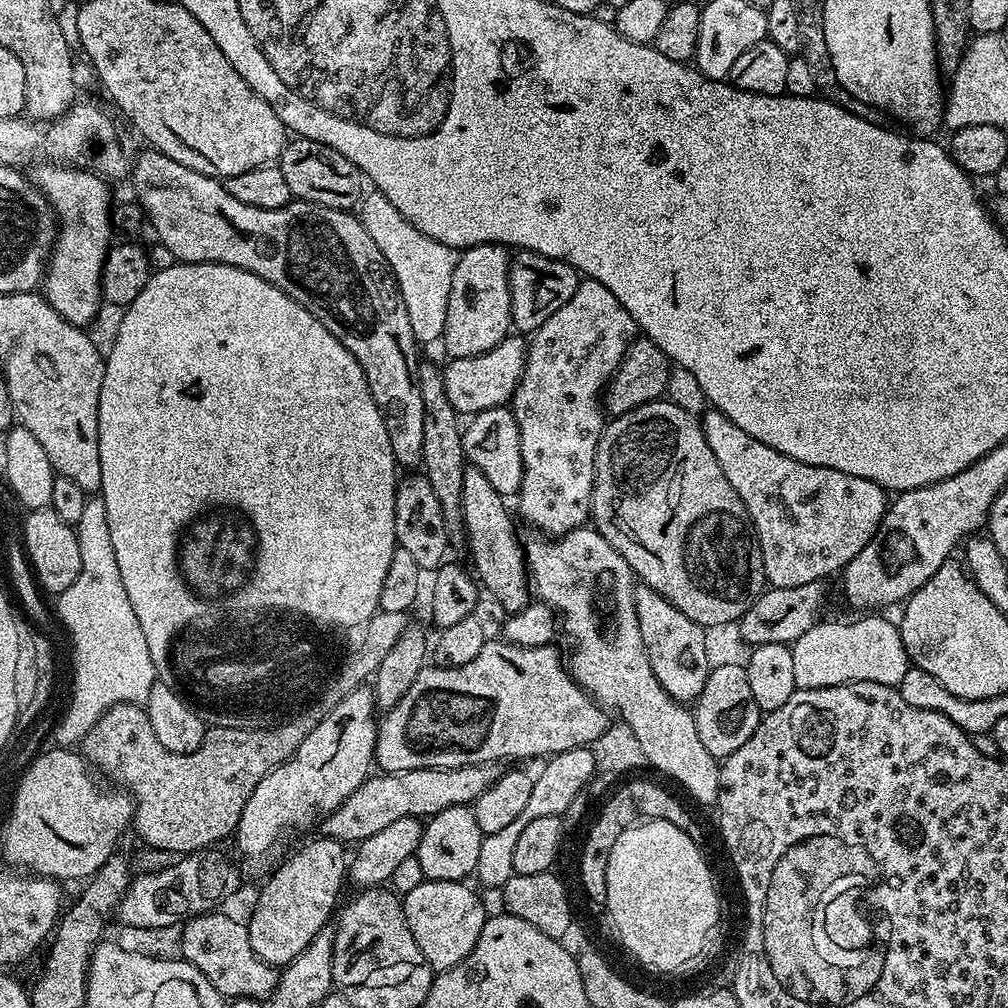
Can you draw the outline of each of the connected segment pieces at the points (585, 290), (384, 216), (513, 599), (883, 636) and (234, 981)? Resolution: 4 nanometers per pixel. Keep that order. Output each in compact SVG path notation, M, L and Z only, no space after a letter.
M587 278L581 279L578 290L574 290L570 302L566 302L566 306L561 306L556 313L550 314L550 318L546 318L546 322L542 322L539 330L531 333L526 344L528 353L524 359L522 378L514 390L510 407L514 414L514 422L518 422L518 438L522 442L522 466L524 469L522 470L522 482L518 493L520 516L530 527L537 528L534 529L537 533L548 538L559 538L576 528L585 527L589 523L592 514L592 491L594 490L594 462L596 461L600 436L604 433L606 427L606 419L604 420L606 412L602 407L602 397L608 387L608 381L618 370L626 350L632 345L632 341L637 339L637 336L636 323L630 314L626 314L626 306L622 306L622 302L618 302L618 298L614 298L614 294L610 294L610 290L606 290L606 286L602 286L602 282L594 282Z
M372 190L361 199L358 215L366 234L374 238L374 246L382 250L382 258L390 266L396 279L406 314L410 318L410 330L414 330L417 345L432 344L441 339L446 326L446 302L450 302L450 281L454 279L454 266L458 266L460 252L446 246L418 230L393 206L386 194Z
M468 466L463 475L461 498L462 531L468 535L468 552L472 555L475 575L488 592L511 614L523 610L530 603L528 567L525 564L525 545L516 537L512 516L508 513L505 497L490 486L482 470Z
M864 614L861 620L844 620L841 624L825 619L817 622L790 646L794 660L797 688L825 688L854 682L878 682L899 686L902 674L910 666L902 634L884 614Z
M223 911L207 912L205 916L193 916L191 920L183 925L184 933L180 936L179 955L185 960L189 960L202 974L206 974L206 979L214 990L218 990L221 996L234 1000L242 998L254 998L255 1000L267 1001L272 996L280 981L280 972L275 967L258 958L254 954L254 946L250 946L250 934L247 923L243 919L235 920L232 916L223 916Z

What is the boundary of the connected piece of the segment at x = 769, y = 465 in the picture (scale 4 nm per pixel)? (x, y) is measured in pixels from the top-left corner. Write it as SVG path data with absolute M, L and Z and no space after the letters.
M715 410L703 413L700 420L726 474L726 482L738 490L738 498L752 519L752 530L760 543L765 581L773 588L806 586L806 582L827 581L839 573L874 538L888 511L890 496L885 489L866 478L842 474L826 466L798 462L762 442L750 438Z

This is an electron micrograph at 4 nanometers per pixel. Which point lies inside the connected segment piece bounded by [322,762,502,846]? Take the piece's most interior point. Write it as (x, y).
(424, 793)

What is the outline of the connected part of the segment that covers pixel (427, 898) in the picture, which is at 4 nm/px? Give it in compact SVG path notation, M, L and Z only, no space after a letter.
M423 880L414 886L414 890L403 893L404 917L410 926L410 934L414 934L418 950L422 950L426 962L436 972L458 966L462 958L474 950L478 934L482 934L486 911L480 901L481 893L475 887L468 886L459 880Z

